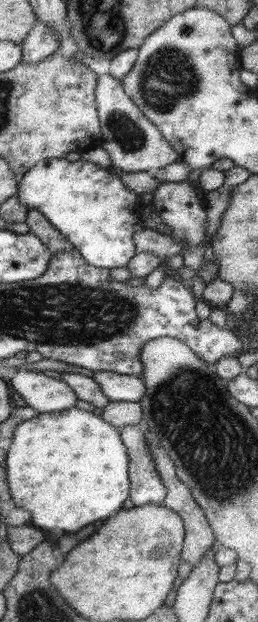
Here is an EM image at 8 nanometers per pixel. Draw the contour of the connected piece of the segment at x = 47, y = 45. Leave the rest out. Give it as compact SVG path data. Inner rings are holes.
M38 20L20 44L21 62L37 64L58 50L56 36Z

